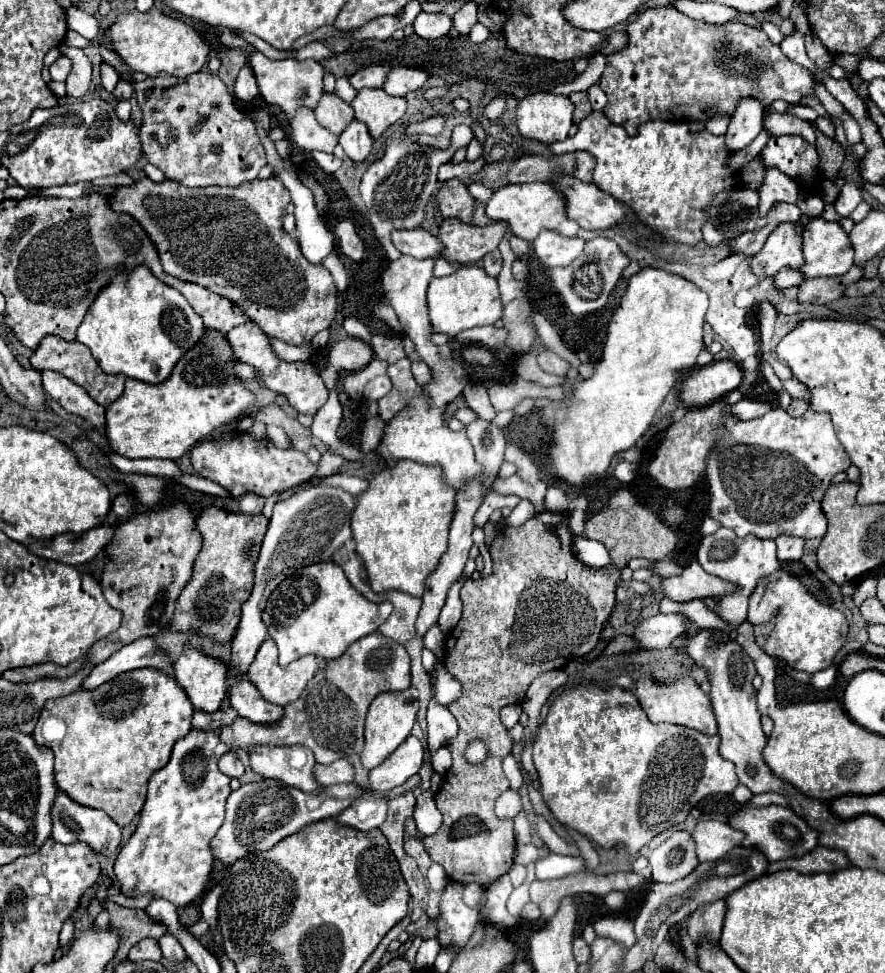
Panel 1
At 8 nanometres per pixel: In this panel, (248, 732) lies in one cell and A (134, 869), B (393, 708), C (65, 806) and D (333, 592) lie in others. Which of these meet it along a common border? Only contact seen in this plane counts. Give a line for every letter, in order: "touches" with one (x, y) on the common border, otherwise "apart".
A: touches (223, 741)
B: touches (368, 708)
C: apart
D: touches (364, 636)

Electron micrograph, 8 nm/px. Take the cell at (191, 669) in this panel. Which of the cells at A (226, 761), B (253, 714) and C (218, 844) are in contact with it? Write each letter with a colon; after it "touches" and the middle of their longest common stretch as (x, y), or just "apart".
A: apart
B: touches (225, 681)
C: apart

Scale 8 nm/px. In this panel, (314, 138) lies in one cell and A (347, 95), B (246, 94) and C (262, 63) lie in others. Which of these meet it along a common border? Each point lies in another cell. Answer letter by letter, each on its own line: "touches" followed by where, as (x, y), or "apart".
A: apart
B: apart
C: touches (299, 109)

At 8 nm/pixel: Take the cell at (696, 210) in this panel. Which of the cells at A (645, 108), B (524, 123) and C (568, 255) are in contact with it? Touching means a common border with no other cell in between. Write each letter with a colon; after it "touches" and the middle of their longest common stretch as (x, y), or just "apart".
A: touches (641, 125)
B: touches (557, 141)
C: apart

